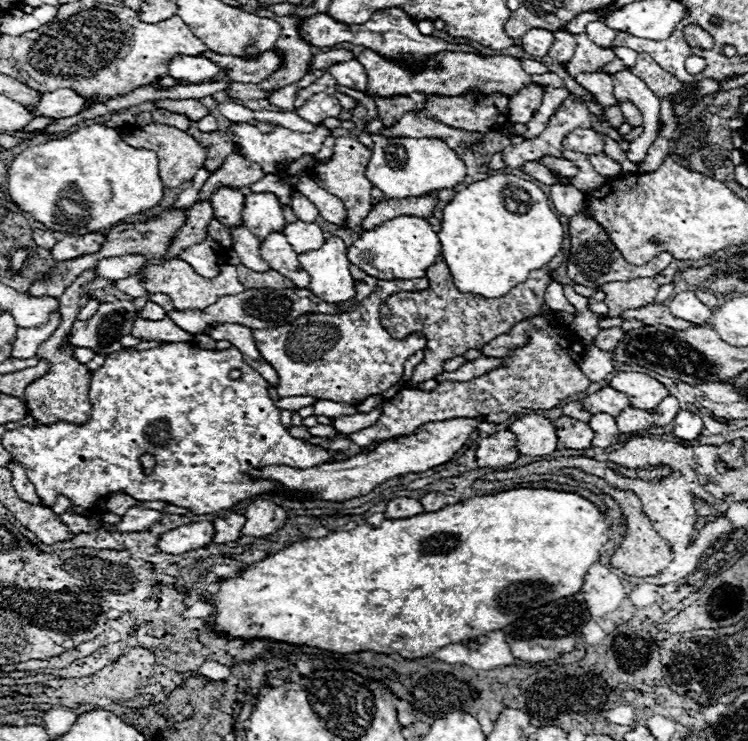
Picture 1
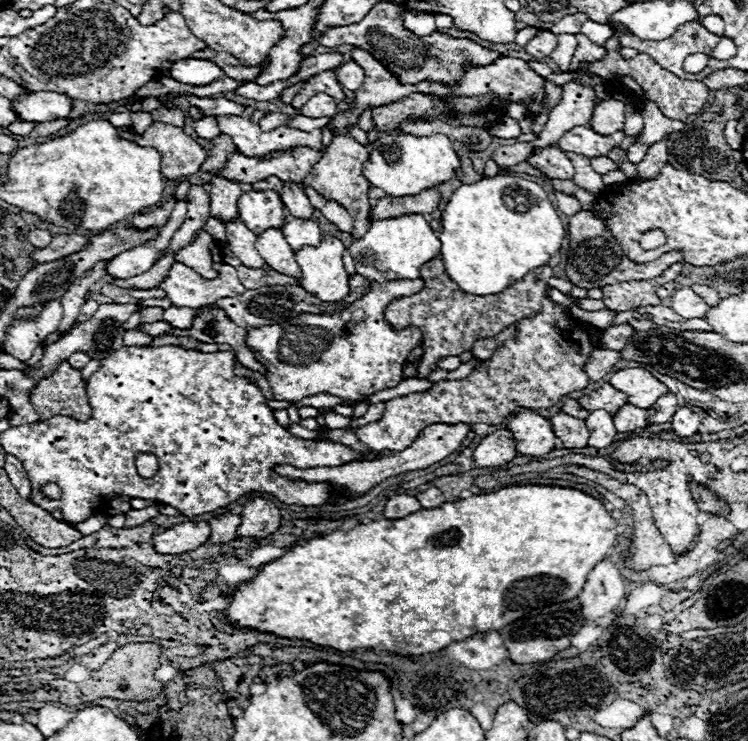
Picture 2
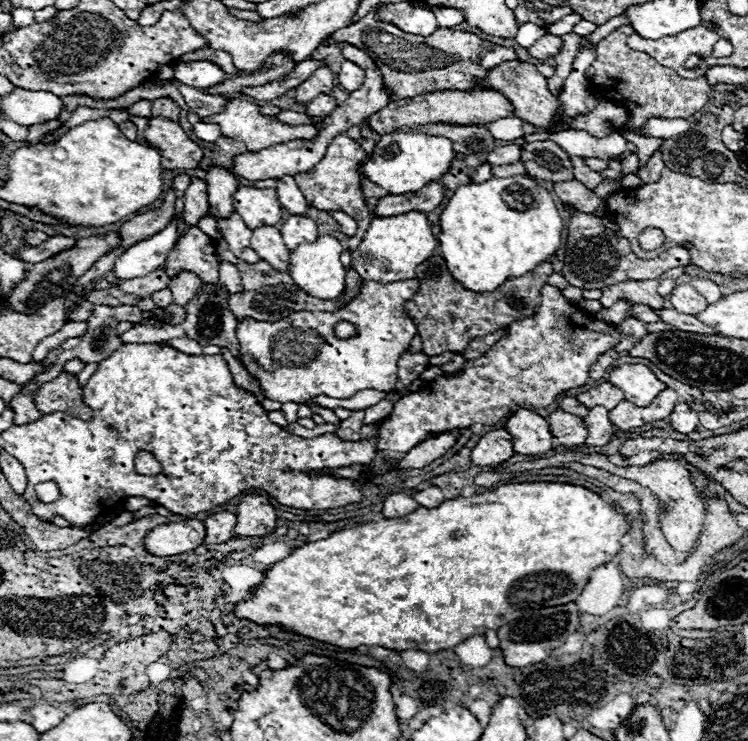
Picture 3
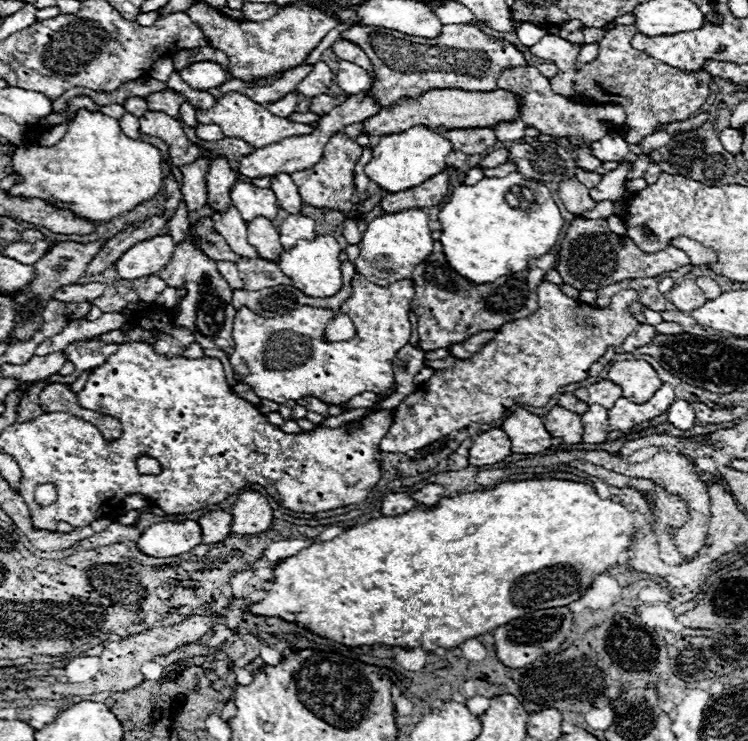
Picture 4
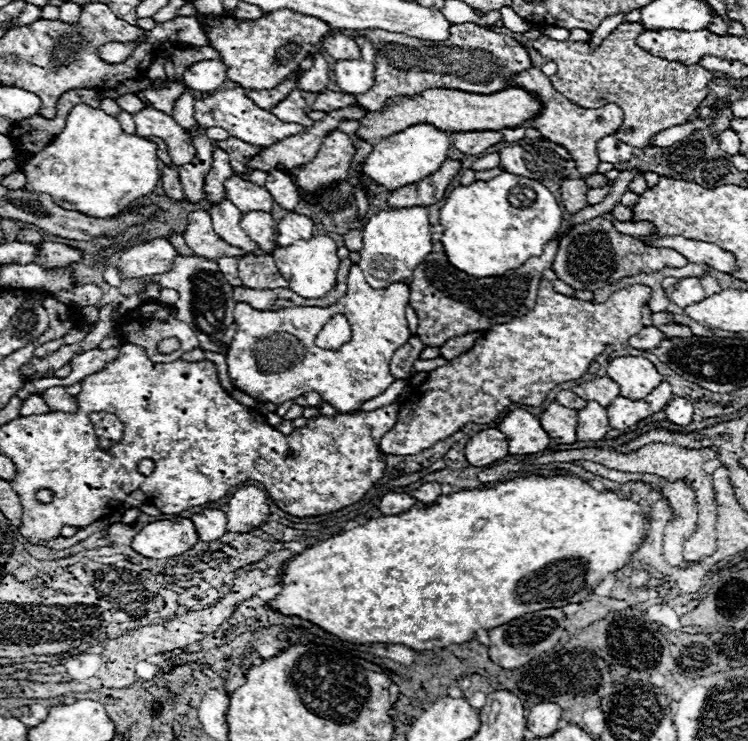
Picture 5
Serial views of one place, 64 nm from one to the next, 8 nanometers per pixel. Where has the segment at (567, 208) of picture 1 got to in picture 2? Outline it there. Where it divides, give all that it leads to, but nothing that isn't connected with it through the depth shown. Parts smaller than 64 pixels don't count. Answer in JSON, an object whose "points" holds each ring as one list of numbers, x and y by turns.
{"points":[[556,192,556,202,558,202,558,210,562,210,566,216,574,216,576,212,580,212,580,202,576,198,568,198,560,192]]}

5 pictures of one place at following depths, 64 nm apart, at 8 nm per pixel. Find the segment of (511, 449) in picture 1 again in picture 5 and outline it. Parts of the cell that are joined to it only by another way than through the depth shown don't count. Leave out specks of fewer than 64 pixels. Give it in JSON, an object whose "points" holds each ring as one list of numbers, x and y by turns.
{"points":[[486,428,476,432,464,448,464,456,472,466,486,466,492,464,508,454,506,436,496,428]]}

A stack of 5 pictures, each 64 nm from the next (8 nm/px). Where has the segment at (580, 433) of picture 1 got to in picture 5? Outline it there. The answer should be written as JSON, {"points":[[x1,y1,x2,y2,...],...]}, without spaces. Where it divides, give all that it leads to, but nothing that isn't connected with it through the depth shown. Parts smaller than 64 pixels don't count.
{"points":[[550,402,538,418,548,436,560,440,556,444,576,442,576,418,578,418,576,410,570,410,558,402]]}

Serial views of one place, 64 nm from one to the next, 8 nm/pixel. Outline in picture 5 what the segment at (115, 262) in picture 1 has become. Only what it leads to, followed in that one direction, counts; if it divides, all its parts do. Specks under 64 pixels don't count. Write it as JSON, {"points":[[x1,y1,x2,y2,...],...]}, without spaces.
{"points":[[156,238,152,242,144,242,122,252,118,268,128,278,148,278,154,274,168,272,174,260,176,260,174,246,164,238]]}

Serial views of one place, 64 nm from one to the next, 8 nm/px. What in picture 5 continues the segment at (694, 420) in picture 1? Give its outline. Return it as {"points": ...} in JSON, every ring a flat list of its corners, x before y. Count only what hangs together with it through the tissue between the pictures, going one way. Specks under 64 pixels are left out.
{"points":[[674,396,666,408,664,408,666,416,670,422,674,424,680,424,680,426,686,426,692,422,692,416,694,416,694,410,692,410,692,404,680,396]]}

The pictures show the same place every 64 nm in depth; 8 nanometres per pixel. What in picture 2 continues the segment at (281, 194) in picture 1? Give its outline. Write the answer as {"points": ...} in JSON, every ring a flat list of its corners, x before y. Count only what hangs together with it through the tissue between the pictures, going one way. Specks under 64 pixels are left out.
{"points":[[266,178,266,180,262,180,262,182,256,182,254,186,252,186,254,190,274,190,274,192,278,192,280,194,280,190,282,190,282,182,280,182,280,178]]}

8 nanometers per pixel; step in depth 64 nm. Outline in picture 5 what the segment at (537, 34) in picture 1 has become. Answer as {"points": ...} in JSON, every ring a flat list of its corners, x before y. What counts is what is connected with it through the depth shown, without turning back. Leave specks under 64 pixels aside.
{"points":[[624,22,594,50,588,42,556,42,548,36,534,42,534,48,542,56,557,64,556,74,550,76,554,88,580,108,618,104,624,110,624,122,614,136,640,150,652,148,652,138,660,130,690,122,692,114,706,98,708,82,712,80,712,72,704,70,700,64,684,66,642,50,636,38,644,30,640,22]]}

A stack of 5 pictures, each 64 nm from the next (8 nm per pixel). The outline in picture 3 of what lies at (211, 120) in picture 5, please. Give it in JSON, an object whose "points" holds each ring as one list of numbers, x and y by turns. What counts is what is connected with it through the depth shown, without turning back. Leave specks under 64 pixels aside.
{"points":[[232,98,226,102,224,110,218,112,218,114,212,114,212,116,206,116,206,118,200,118,204,122,214,122,220,126,222,130,222,136,228,136,228,138,236,138,240,142,246,144,248,152,258,152,258,150,264,150,272,144,282,144,282,142,288,142,288,140,314,140,316,134,318,134,318,128,312,126,312,124,302,124,302,126,290,126,290,124,282,124,278,118,274,116,264,116,260,114,260,106,256,106,254,102,248,102,248,100,240,100,240,98]]}

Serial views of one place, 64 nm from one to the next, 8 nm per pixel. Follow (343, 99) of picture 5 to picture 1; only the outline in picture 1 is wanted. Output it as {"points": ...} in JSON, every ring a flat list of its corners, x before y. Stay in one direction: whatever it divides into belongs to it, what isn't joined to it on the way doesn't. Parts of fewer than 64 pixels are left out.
{"points":[[318,92,318,94,310,96,308,102,296,110,296,114,312,124,318,124,324,118,336,118,340,114,340,110,342,110,342,106,338,104,338,100,334,96]]}

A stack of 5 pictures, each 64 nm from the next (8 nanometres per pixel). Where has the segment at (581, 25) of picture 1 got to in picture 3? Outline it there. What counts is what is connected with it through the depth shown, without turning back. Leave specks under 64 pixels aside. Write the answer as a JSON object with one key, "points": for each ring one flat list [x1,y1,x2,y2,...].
{"points":[[564,16,564,20,560,20,560,22,552,24,552,26,548,26,546,32,552,32,554,36,564,36,564,34,572,32,572,26,574,26,578,20,580,20,578,16]]}

